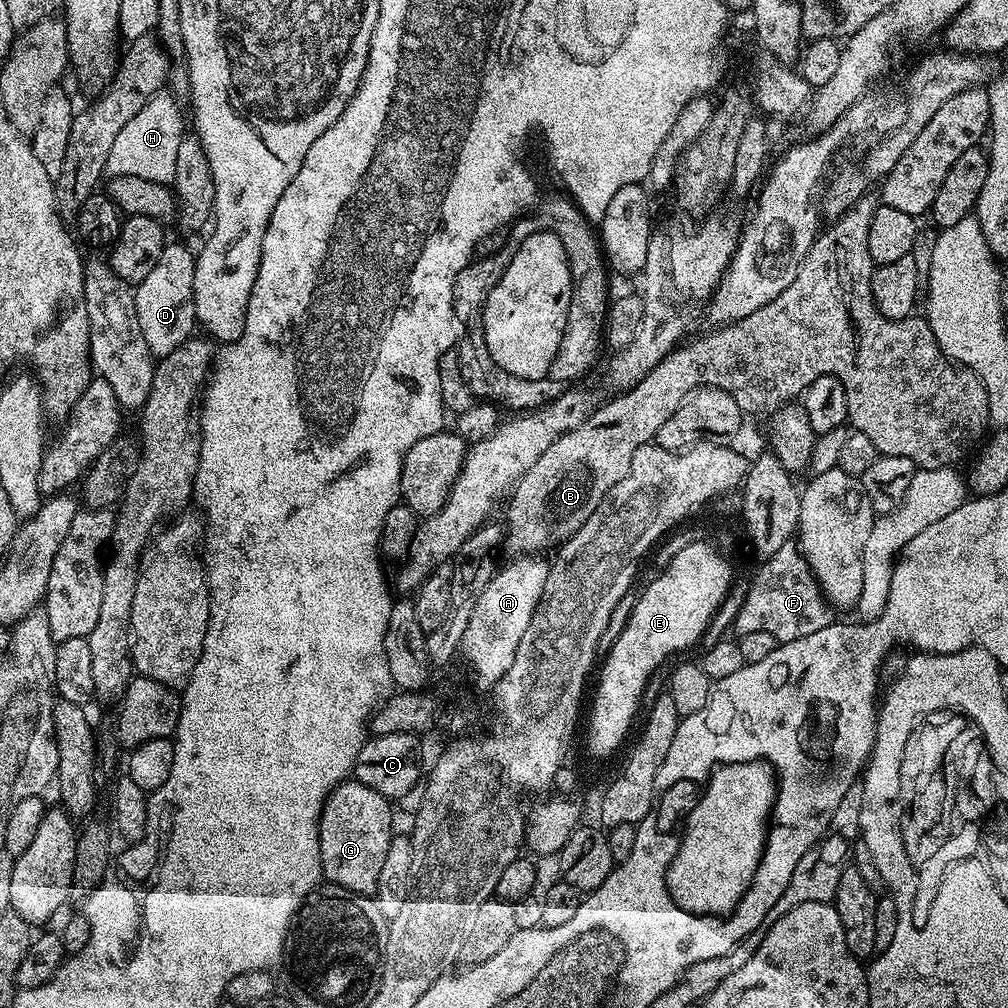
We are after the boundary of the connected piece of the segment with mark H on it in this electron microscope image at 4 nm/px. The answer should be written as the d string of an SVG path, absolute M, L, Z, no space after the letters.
M168 95L150 97L146 106L142 106L142 110L138 110L138 114L134 114L134 118L130 118L122 130L118 130L118 138L114 138L106 169L109 177L137 176L166 185L175 181L174 166L178 166L178 146L186 138L186 132L184 116L175 98Z

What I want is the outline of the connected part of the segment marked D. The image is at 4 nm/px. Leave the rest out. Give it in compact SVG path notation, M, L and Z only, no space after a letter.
M169 243L158 266L146 274L142 283L135 285L138 326L142 326L142 338L150 346L153 357L163 358L171 354L193 335L192 327L197 327L196 307L194 306L194 270L196 256L184 244Z

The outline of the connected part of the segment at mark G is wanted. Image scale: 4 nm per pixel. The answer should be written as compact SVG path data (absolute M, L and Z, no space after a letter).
M349 778L328 796L320 812L318 846L320 847L320 870L329 885L345 888L358 896L375 893L378 874L382 874L382 862L390 850L391 812L389 797L370 790L355 778Z

